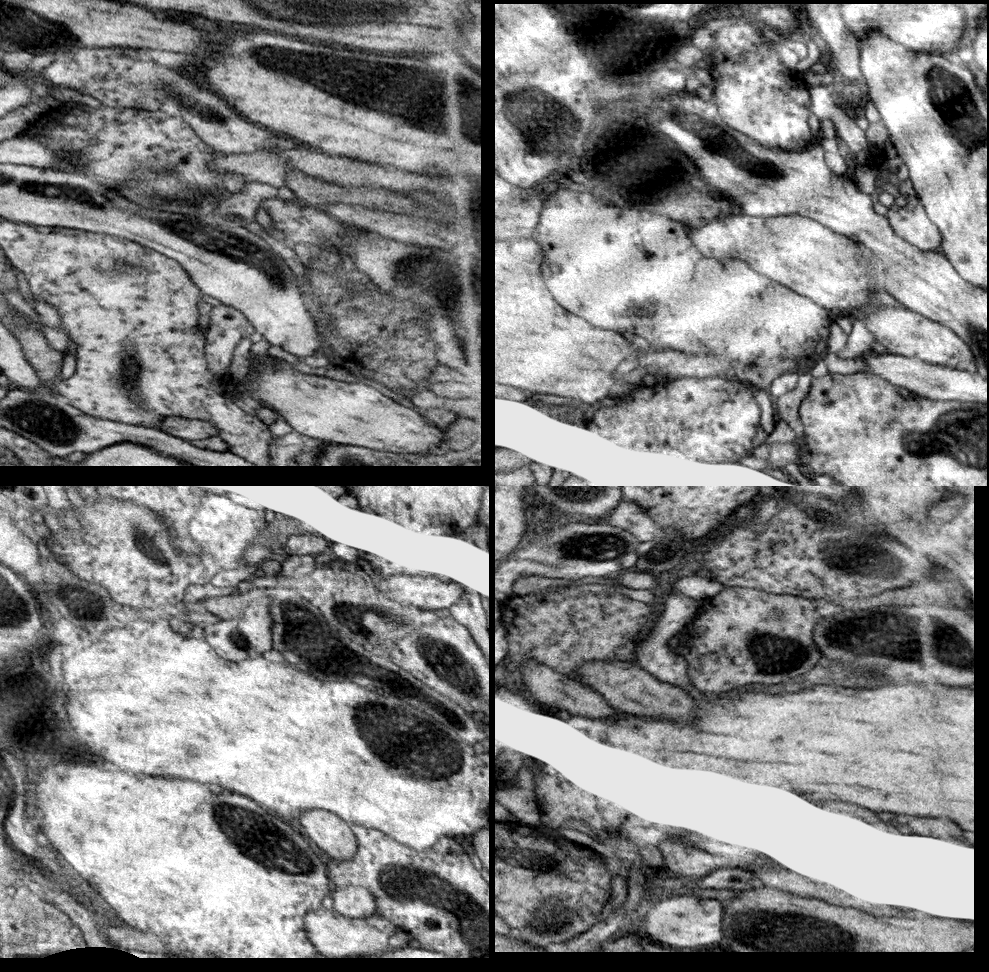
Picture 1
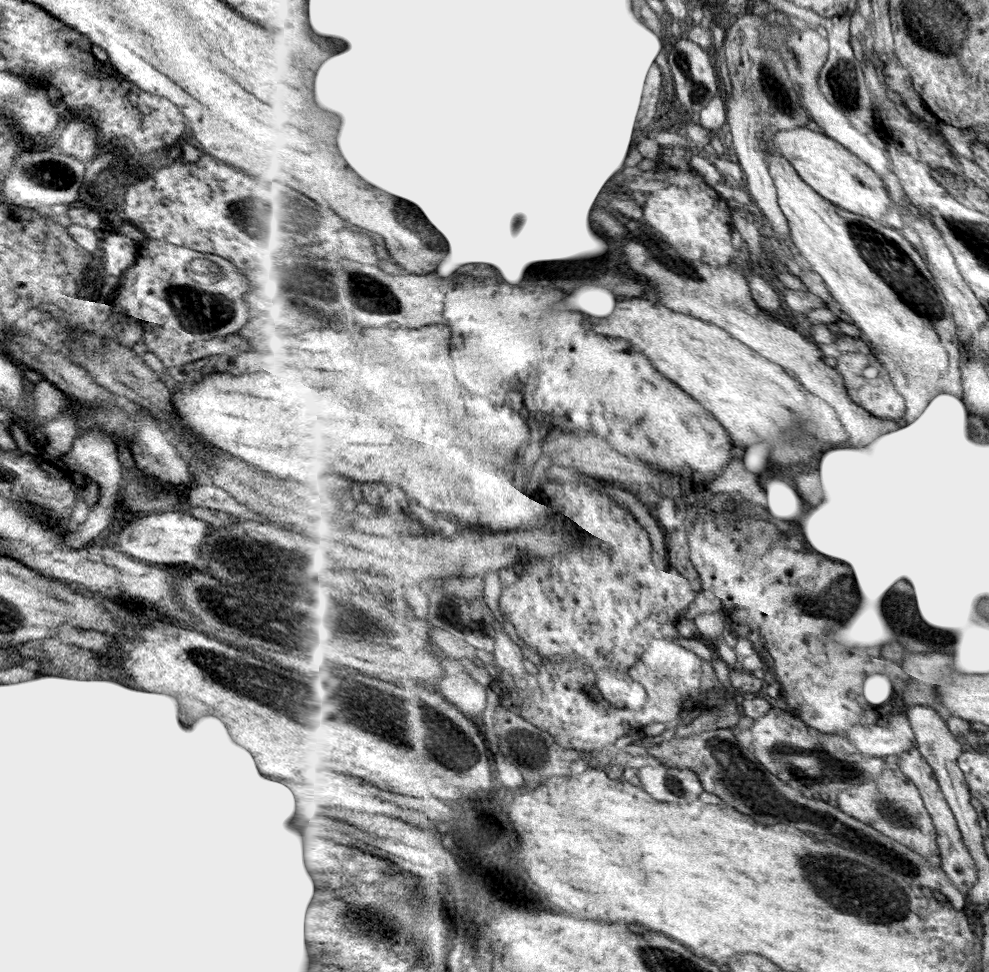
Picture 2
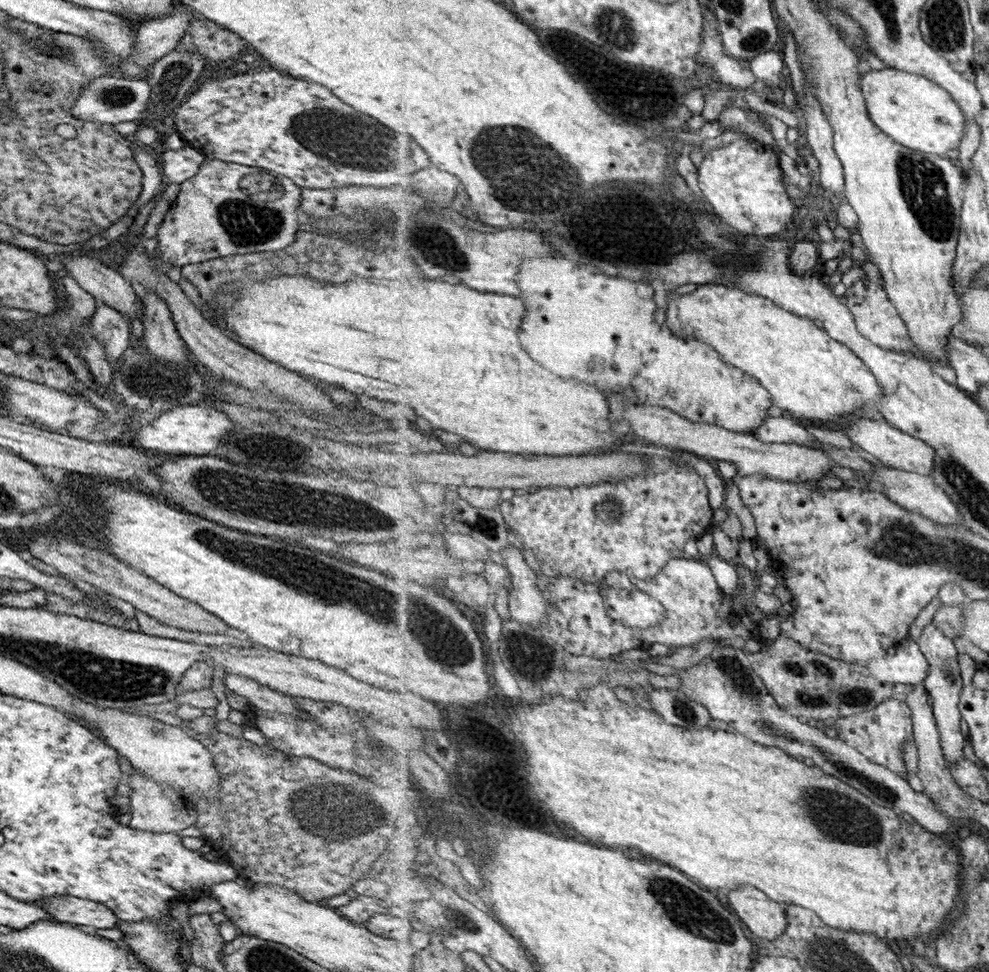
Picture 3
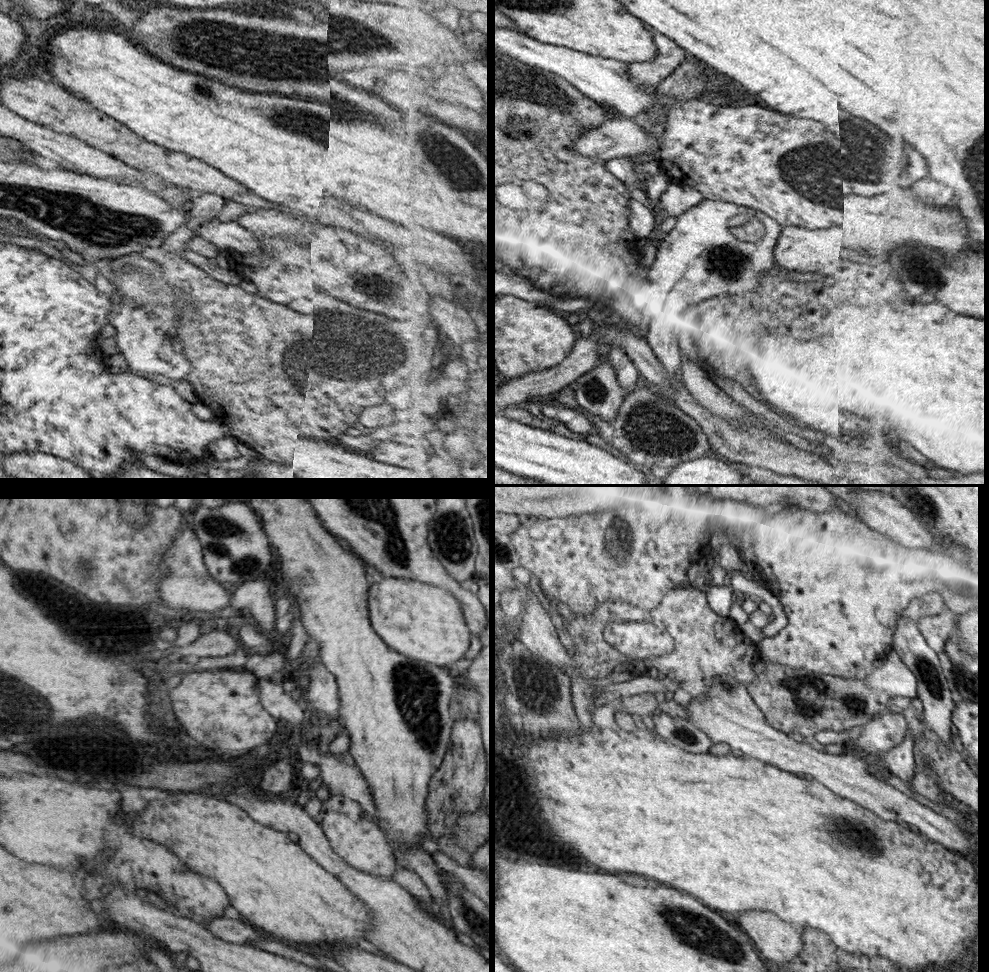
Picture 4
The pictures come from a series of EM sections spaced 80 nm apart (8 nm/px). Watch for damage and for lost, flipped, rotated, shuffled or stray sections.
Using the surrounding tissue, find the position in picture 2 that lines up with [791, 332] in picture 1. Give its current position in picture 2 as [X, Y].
[679, 440]

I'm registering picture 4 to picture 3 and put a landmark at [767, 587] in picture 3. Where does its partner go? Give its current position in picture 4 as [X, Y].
[751, 606]

